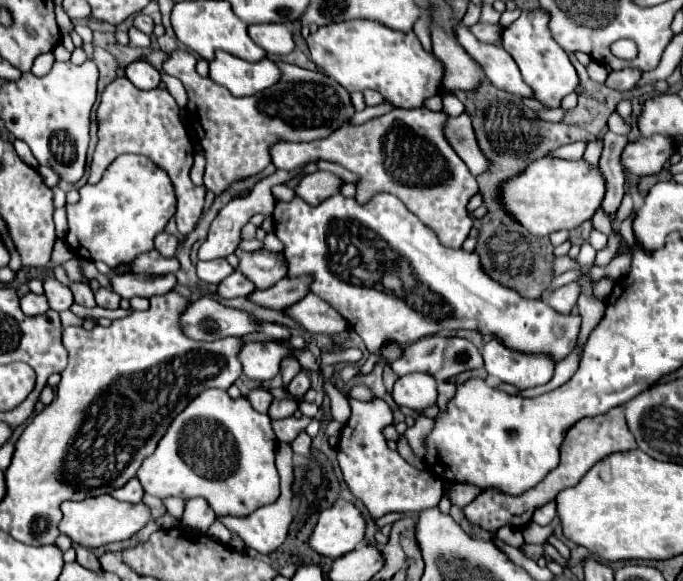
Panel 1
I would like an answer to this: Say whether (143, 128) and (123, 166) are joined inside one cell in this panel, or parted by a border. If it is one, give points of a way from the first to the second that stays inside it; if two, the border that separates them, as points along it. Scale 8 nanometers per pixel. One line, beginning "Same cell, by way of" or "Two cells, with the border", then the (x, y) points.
Two cells, with the border (88, 183), (93, 185), (100, 182), (105, 170), (121, 154), (140, 154), (150, 158), (157, 166), (166, 170), (167, 174), (172, 178), (174, 187)

